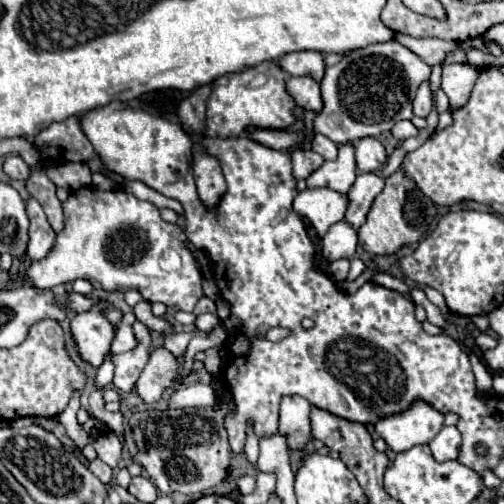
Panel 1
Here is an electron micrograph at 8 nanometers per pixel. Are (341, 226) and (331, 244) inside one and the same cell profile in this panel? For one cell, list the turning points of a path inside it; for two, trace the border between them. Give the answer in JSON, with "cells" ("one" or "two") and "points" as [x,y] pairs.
{"cells":"one","points":[[335,235]]}

